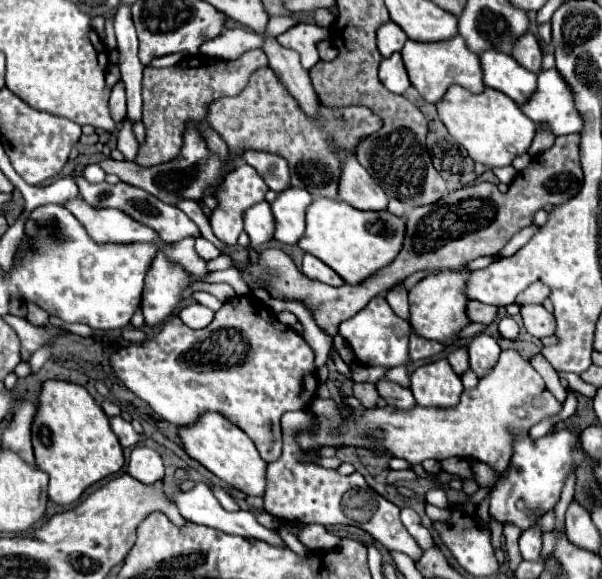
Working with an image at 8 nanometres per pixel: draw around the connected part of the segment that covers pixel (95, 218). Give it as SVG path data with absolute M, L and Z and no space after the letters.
M81 197L65 201L65 207L81 221L81 225L97 243L155 241L165 245L163 241L159 241L159 237L155 237L155 231L143 227L119 209L95 209Z

